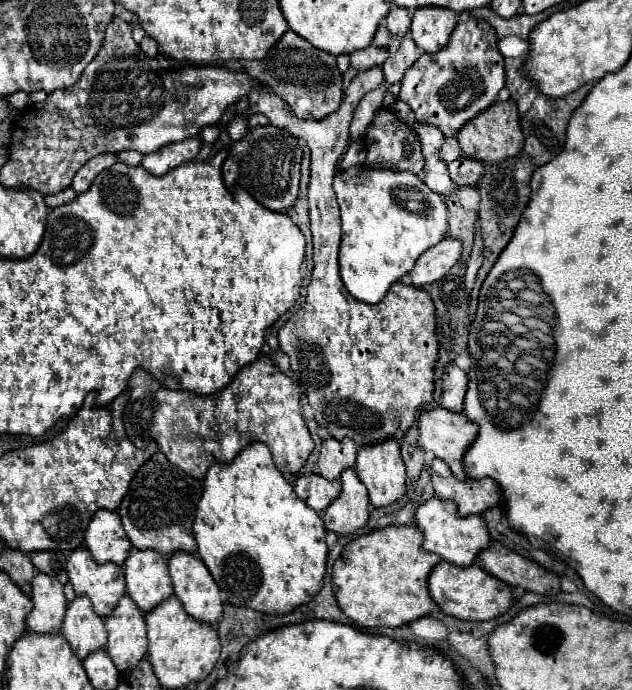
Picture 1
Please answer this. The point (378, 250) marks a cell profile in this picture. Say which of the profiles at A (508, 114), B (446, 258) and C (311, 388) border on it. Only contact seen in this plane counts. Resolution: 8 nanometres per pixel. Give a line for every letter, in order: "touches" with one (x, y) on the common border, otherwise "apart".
A: apart
B: touches (423, 252)
C: touches (338, 254)

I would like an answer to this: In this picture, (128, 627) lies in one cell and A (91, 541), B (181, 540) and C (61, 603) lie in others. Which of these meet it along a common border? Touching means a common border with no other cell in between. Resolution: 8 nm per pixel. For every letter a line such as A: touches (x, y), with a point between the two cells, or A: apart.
A: apart
B: apart
C: apart

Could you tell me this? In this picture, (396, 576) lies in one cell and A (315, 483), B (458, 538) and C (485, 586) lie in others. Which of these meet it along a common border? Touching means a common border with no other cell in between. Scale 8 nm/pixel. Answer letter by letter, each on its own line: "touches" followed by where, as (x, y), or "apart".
A: apart
B: touches (422, 543)
C: touches (428, 585)

